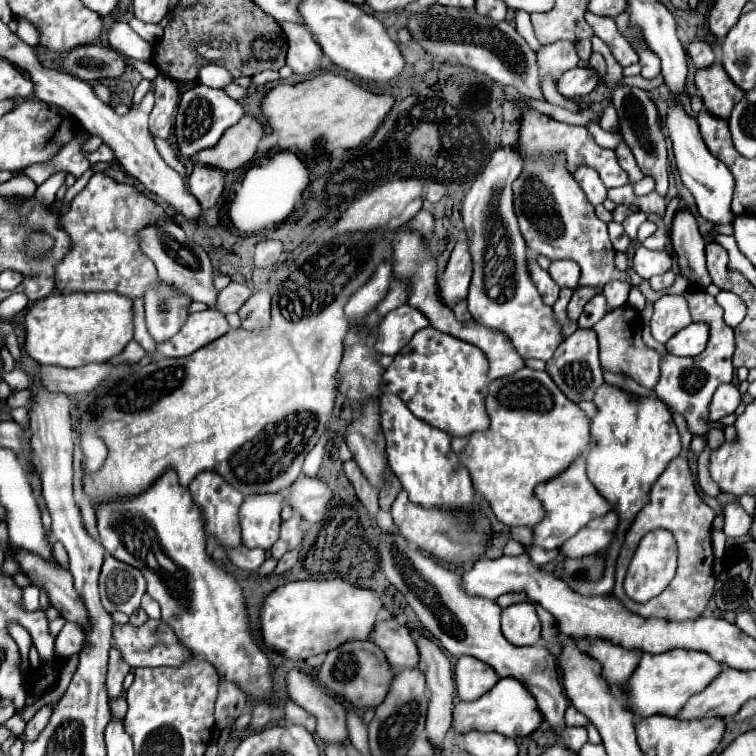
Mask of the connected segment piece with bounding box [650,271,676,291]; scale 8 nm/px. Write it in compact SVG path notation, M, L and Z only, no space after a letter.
M666 271L664 275L650 279L650 281L660 281L658 285L654 285L654 283L650 283L650 285L652 285L652 289L654 289L654 291L660 291L660 289L668 289L668 287L674 283L674 279L676 279L676 275L674 275L672 271Z

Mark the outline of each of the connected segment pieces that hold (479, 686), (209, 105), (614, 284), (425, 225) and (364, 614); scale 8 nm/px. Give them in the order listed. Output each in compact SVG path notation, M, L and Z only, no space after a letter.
M458 657L456 667L454 667L454 683L458 697L462 701L476 701L484 693L488 693L500 677L492 667L486 663L480 663L478 659L472 657Z
M194 85L192 89L182 93L180 105L178 105L178 113L176 113L176 127L174 127L174 135L176 135L176 145L182 157L190 157L202 149L214 147L222 133L236 125L244 115L244 107L240 101L230 99L222 89L212 89L212 87L204 87L204 85Z
M610 281L608 287L604 287L604 295L608 299L608 307L614 309L614 307L622 307L622 303L628 301L628 293L630 293L630 287L626 281Z
M420 209L420 211L412 217L412 221L410 221L406 227L412 227L412 229L420 231L422 235L428 235L428 233L434 229L434 217L432 217L428 211Z
M342 579L324 581L292 581L276 587L262 603L260 611L260 635L266 647L278 651L292 661L304 661L318 653L328 653L348 641L366 641L368 631L372 631L378 611L382 609L380 597L370 589L354 587Z

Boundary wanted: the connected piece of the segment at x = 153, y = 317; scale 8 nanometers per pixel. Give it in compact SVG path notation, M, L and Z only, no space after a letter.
M164 281L144 293L146 325L156 343L164 343L180 331L188 319L190 303L192 299L188 295L182 295L178 289L170 287Z

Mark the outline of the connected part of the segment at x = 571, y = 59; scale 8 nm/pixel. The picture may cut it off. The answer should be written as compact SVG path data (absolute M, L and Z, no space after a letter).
M552 43L542 47L542 51L538 51L538 63L540 63L540 77L544 75L552 75L552 79L560 79L562 73L566 73L568 69L577 67L580 63L574 43Z

